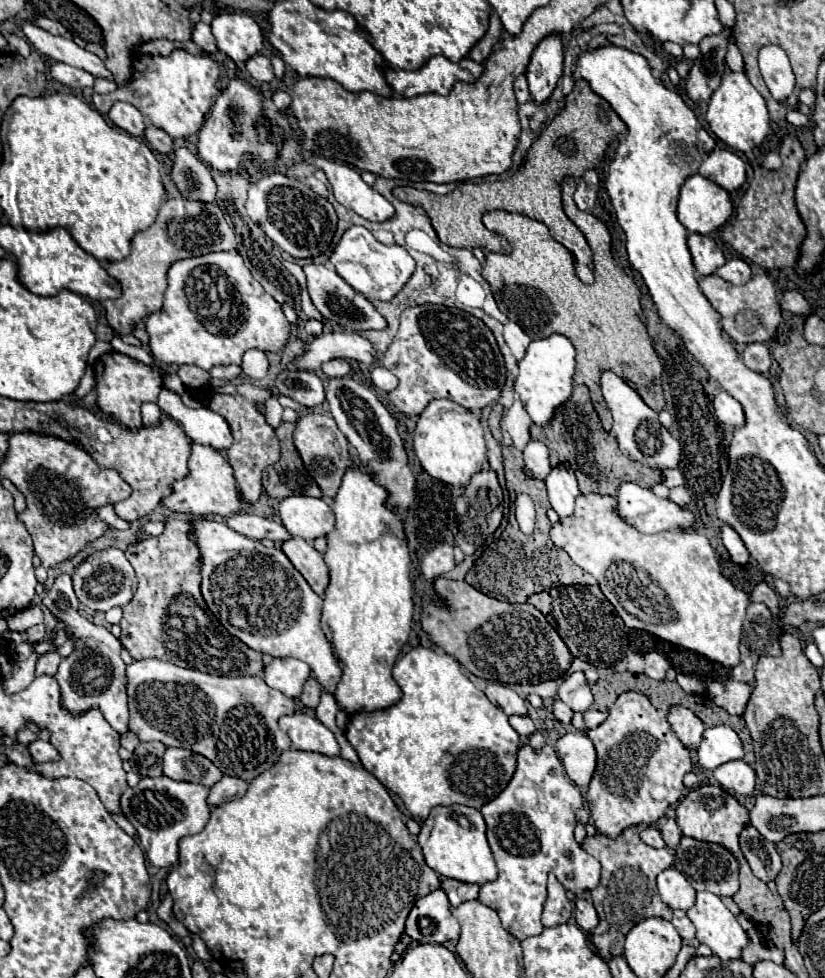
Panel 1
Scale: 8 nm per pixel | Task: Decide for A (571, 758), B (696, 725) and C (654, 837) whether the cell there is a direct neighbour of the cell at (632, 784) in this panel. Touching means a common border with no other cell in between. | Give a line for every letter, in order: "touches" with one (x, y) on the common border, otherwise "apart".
A: touches (595, 754)
B: touches (677, 735)
C: touches (647, 825)

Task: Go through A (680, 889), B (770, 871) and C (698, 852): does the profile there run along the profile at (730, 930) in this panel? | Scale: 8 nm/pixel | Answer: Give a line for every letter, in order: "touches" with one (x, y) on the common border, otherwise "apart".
A: touches (694, 902)
B: apart
C: touches (709, 891)

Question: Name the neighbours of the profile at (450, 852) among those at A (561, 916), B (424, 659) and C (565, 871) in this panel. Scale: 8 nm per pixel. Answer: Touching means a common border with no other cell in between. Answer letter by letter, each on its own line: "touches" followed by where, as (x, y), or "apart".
A: apart
B: touches (450, 804)
C: touches (490, 849)

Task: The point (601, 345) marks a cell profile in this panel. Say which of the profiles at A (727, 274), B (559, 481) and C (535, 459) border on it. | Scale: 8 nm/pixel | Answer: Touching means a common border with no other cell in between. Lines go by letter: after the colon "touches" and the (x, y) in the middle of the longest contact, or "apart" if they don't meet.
A: apart
B: apart
C: apart

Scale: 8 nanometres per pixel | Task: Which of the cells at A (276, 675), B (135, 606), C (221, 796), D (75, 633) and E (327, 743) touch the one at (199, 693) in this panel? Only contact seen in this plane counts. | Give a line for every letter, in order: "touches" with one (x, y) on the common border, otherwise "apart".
A: touches (277, 689)
B: touches (197, 669)
C: touches (236, 777)
D: touches (127, 697)
E: touches (282, 729)

